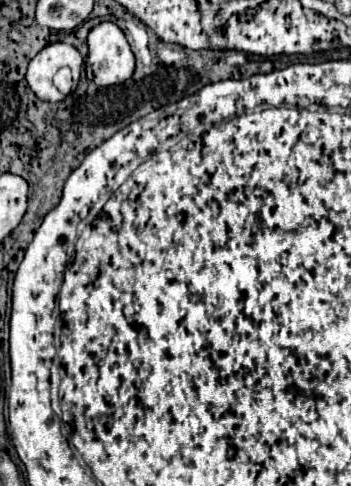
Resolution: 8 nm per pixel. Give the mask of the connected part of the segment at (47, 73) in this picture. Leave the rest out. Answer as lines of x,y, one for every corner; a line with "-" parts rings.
54,42
44,46
28,64
28,72
26,72
26,80
28,86
32,88
32,92
40,98
40,100
48,100
48,102
60,102
64,98
64,94
54,86
52,78
54,74
62,68
68,66
75,76
81,75
84,65
84,58
80,56
80,52
64,42

